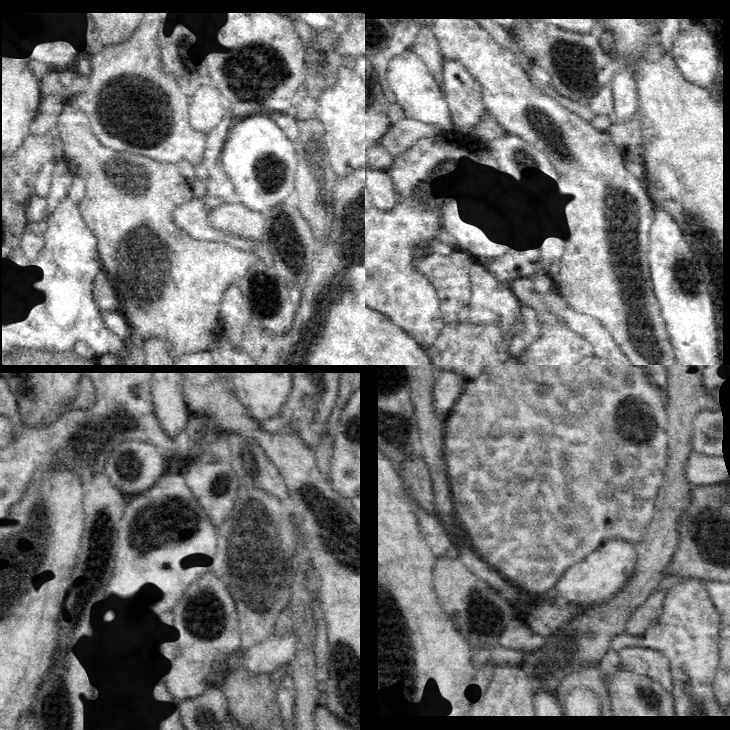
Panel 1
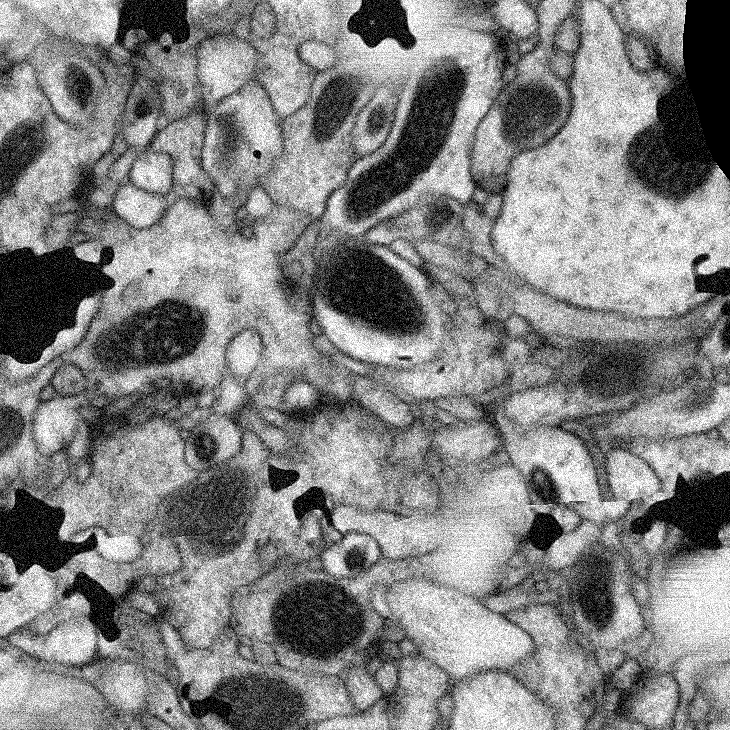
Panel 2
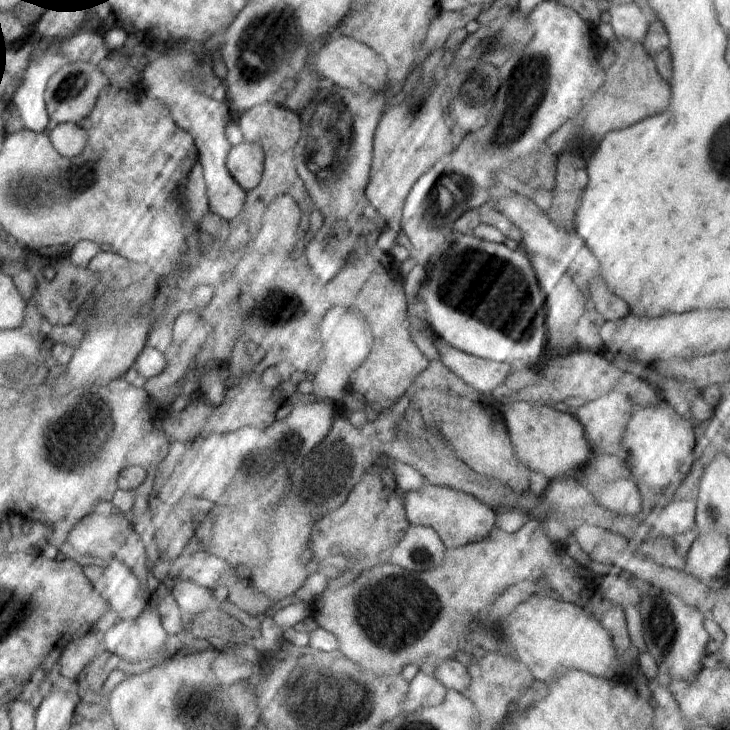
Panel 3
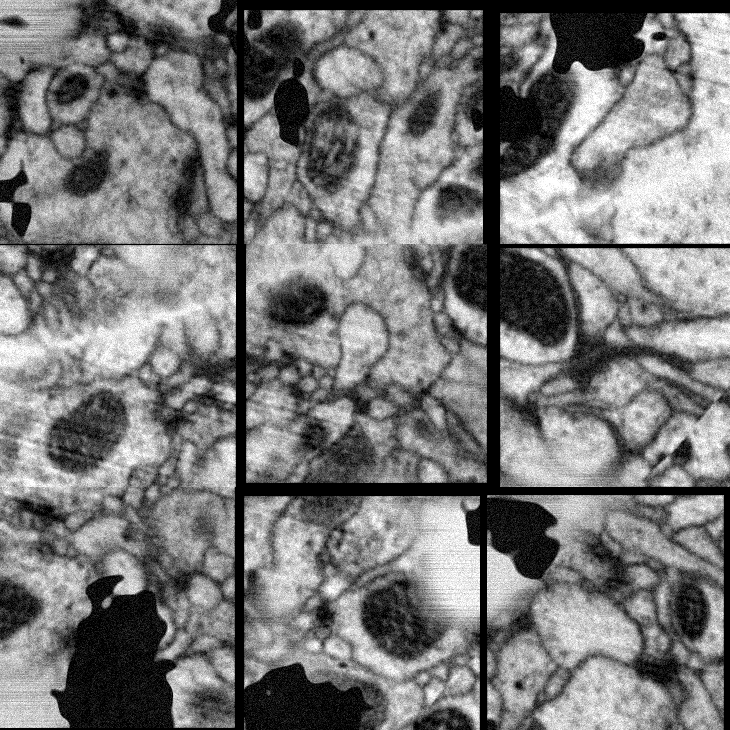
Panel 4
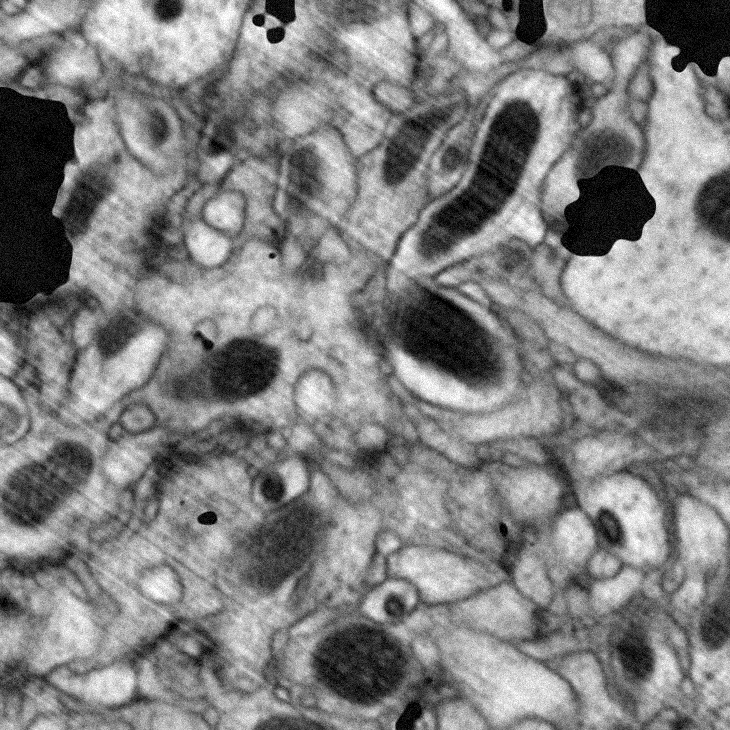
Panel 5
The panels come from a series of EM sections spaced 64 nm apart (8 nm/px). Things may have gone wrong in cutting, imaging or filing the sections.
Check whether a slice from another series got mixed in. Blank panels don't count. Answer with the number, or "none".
1

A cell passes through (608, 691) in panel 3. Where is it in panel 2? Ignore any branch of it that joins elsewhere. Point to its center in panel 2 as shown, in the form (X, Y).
(496, 726)

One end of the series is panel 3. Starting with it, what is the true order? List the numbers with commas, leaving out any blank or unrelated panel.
3, 4, 5, 2

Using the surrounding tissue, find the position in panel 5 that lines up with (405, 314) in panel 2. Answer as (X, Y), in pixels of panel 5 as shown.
(475, 356)

